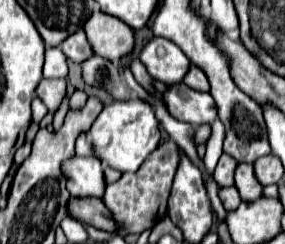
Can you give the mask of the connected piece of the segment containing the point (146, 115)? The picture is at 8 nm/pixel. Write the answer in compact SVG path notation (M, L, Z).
M144 99L114 101L102 109L92 129L88 131L88 139L94 143L94 151L100 161L106 161L110 167L122 173L136 171L142 165L142 161L160 143L160 127L158 127L154 107Z

